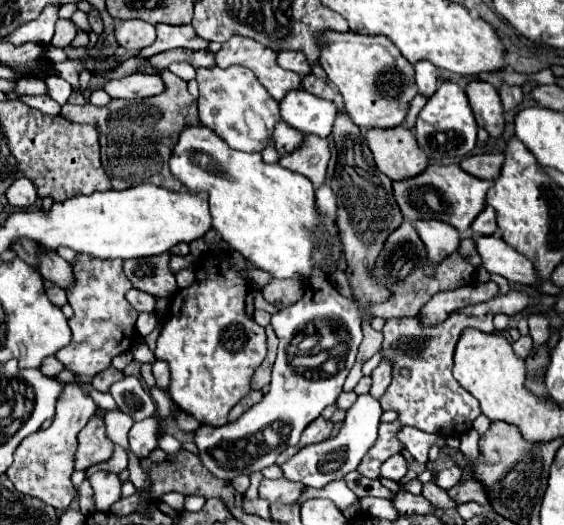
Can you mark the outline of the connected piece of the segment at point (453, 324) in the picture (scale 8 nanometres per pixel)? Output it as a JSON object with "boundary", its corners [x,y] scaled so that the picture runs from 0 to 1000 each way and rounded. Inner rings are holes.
{"boundary":[[[901,556],[865,575],[805,590],[787,613],[770,621],[752,617],[745,602],[684,610],[677,625],[677,686],[695,693],[695,728],[674,758],[677,781],[699,781],[706,789],[706,804],[716,811],[734,811],[748,823],[766,823],[784,834],[816,834],[826,827],[837,815],[837,804],[851,792],[851,770],[801,716],[805,659],[823,625],[872,632],[876,598],[911,602],[936,583],[936,571],[936,556]]]}

